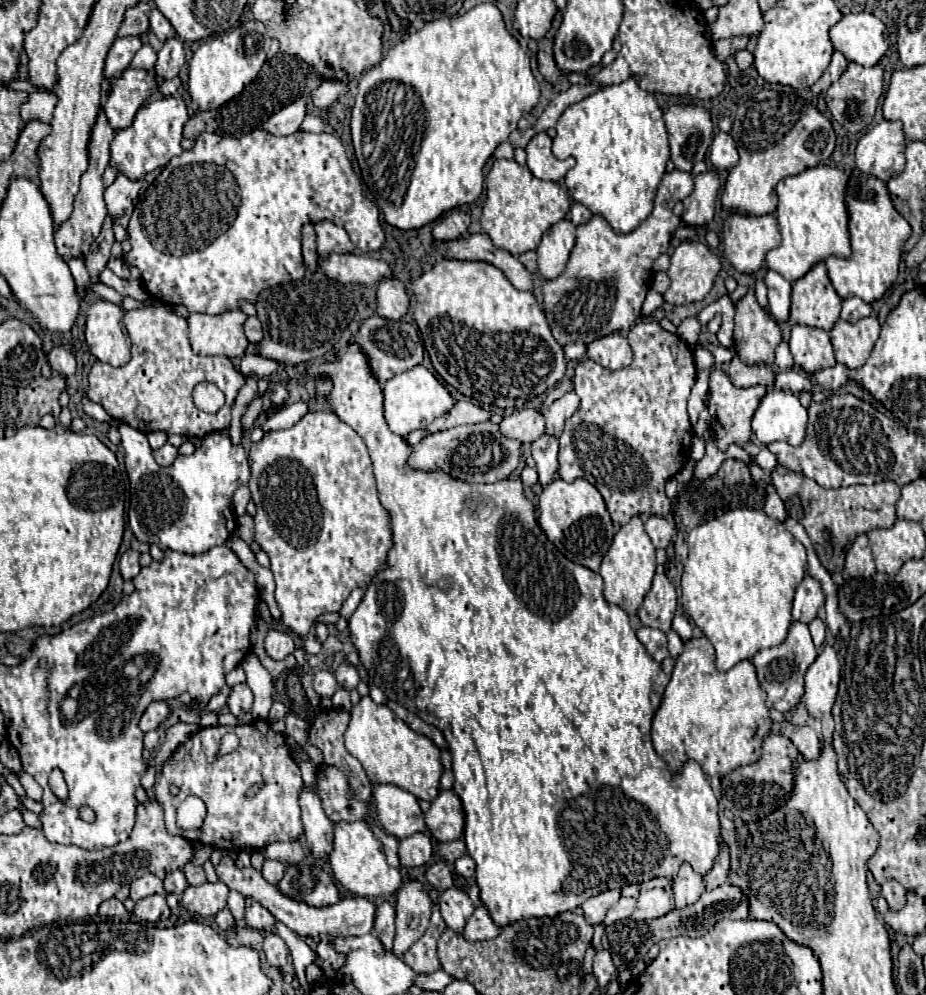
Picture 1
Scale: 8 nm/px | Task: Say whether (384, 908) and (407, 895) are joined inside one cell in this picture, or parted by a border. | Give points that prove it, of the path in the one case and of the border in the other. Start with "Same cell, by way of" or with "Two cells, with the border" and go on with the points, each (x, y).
Two cells, with the border (393, 902), (395, 907), (396, 927), (395, 938), (393, 941), (393, 951)

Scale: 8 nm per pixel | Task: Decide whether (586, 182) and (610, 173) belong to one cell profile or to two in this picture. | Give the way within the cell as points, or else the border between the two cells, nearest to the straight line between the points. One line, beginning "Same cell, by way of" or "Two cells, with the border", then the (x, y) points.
Same cell, by way of (598, 176)

